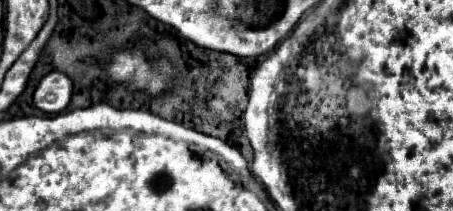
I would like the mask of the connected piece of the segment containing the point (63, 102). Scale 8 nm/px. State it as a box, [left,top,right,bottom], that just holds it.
[32,72,72,114]

